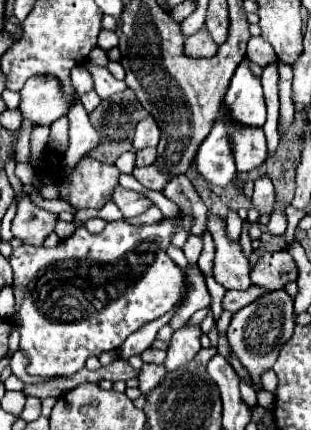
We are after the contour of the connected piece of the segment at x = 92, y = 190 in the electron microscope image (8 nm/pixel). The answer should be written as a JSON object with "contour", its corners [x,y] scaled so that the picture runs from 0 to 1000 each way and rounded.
{"contour":[[[145,347],[145,370],[138,379],[125,384],[119,393],[138,416],[151,421],[170,421],[177,430],[190,430],[190,463],[228,472],[241,486],[325,486],[350,463],[357,463],[357,449],[383,421],[383,393],[370,384],[344,384],[344,379],[325,379],[299,365],[267,365],[228,402],[209,402],[203,388],[196,388],[196,360],[177,356],[170,347]]]}

